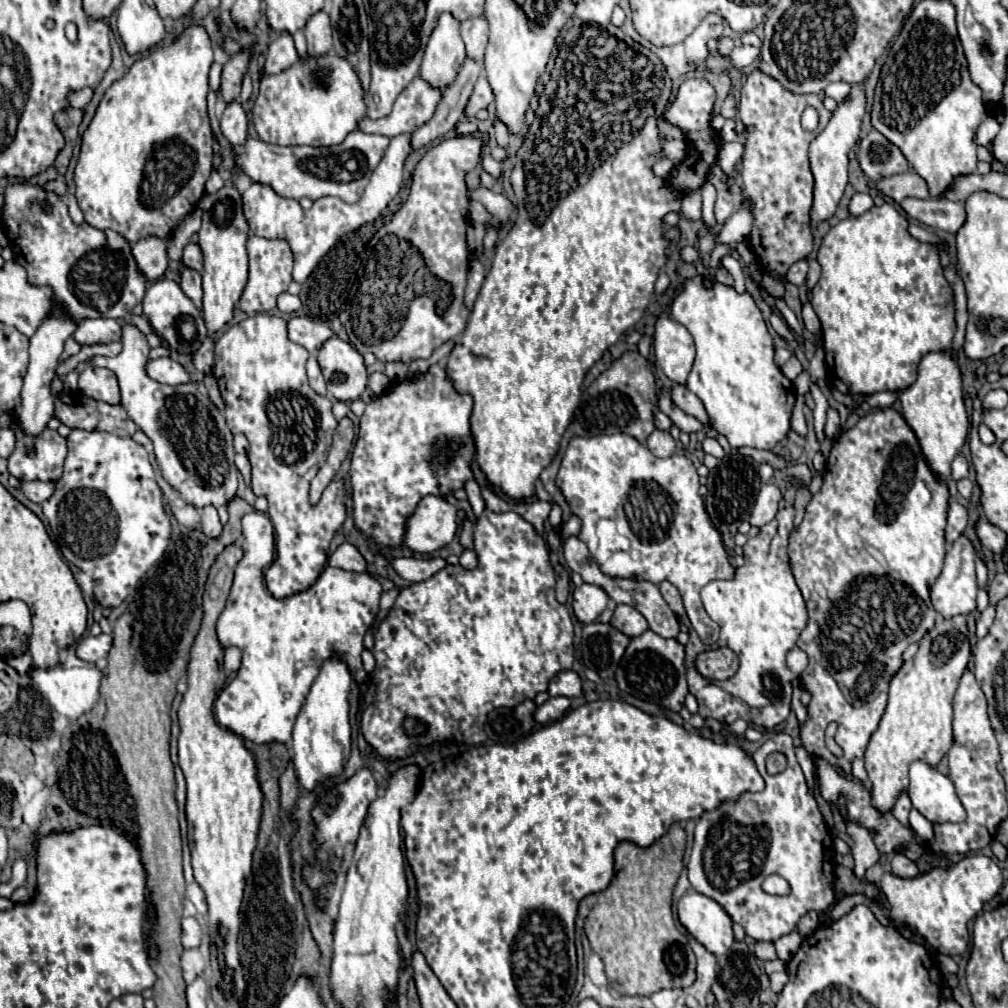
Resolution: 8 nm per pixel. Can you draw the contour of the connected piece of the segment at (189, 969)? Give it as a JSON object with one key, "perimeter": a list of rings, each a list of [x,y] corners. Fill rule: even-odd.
{"perimeter":[[[187,949],[181,955],[181,969],[183,969],[183,979],[191,983],[197,975],[203,973],[205,969],[205,959],[201,957],[199,949]]]}

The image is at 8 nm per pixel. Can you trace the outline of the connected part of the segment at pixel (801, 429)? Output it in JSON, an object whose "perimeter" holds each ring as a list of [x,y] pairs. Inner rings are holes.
{"perimeter":[[[796,395],[796,402],[791,416],[791,427],[793,427],[793,431],[799,433],[799,435],[805,435],[805,433],[807,433],[807,425],[805,425],[805,416],[803,413],[804,405],[804,397],[802,395]]]}

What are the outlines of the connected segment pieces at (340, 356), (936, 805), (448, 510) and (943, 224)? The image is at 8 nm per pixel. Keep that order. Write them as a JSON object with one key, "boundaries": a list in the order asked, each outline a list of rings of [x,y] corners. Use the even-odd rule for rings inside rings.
{"boundaries":[[[[329,339],[317,351],[317,359],[327,381],[327,391],[343,403],[361,397],[367,385],[367,369],[363,355],[347,341]]],[[[921,759],[909,767],[907,793],[913,807],[931,823],[965,819],[965,809],[955,793],[953,781]]],[[[427,495],[407,521],[405,545],[417,553],[433,553],[453,541],[457,531],[457,507],[443,497]]],[[[903,199],[901,209],[919,223],[947,233],[955,233],[965,221],[963,205],[949,199]]]]}

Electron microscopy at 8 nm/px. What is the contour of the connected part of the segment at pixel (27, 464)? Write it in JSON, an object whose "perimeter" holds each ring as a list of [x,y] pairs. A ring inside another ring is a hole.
{"perimeter":[[[13,423],[13,429],[17,431],[17,445],[7,459],[9,473],[17,479],[57,481],[67,455],[65,439],[51,429],[45,429],[39,437],[27,437],[17,423]]]}

